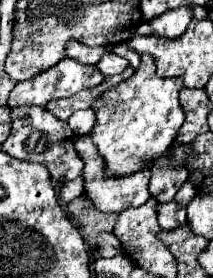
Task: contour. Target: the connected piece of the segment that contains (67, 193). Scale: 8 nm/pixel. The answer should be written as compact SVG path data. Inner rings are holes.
M79 177L79 179L73 179L73 181L67 181L65 185L63 185L63 189L61 189L61 199L65 201L65 203L69 203L69 201L73 201L77 195L83 195L85 191L83 191L83 177Z

